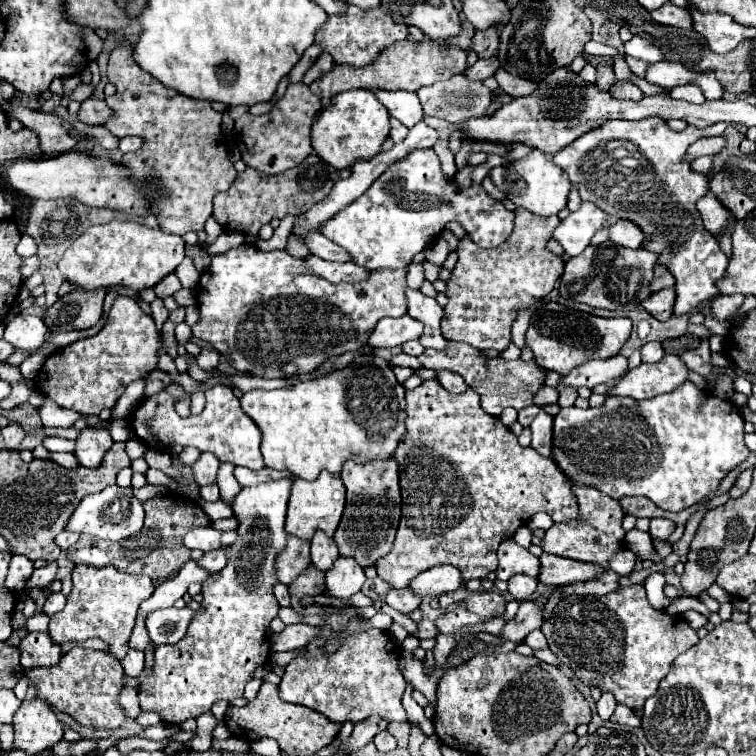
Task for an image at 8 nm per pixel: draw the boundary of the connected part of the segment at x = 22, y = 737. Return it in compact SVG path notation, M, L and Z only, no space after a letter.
M41 699L23 701L15 721L15 743L13 749L25 751L29 755L51 749L63 739L63 727L57 721L53 709Z

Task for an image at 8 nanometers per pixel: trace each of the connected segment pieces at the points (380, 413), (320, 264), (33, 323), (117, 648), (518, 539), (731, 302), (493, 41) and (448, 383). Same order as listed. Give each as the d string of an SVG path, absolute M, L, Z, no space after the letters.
M363 355L363 363L353 363L333 371L327 377L301 381L291 389L265 391L255 389L241 397L241 409L259 425L263 433L261 453L271 469L287 469L299 479L315 481L321 471L339 475L347 459L369 463L373 459L389 459L401 437L405 435L405 389L397 383L389 363L377 355Z
M311 255L305 259L305 263L307 263L307 269L317 273L319 277L325 277L331 283L341 283L341 281L357 283L357 281L369 279L369 271L361 265L351 263L351 261L349 263L335 263L335 261L325 261L325 259Z
M19 315L19 317L15 317L13 321L7 323L3 339L9 341L19 351L33 353L43 345L47 331L49 329L47 329L47 325L43 323L41 317Z
M77 565L71 573L73 589L67 595L67 605L61 613L55 613L49 623L49 635L53 643L67 641L85 641L91 637L103 639L111 653L117 659L123 659L129 651L127 641L133 631L137 611L141 601L149 599L155 591L153 581L149 577L137 577L121 573L113 567L89 567Z
M525 525L525 527L521 527L517 533L515 533L515 537L513 537L513 541L517 543L517 545L521 545L521 547L529 547L531 545L531 537L533 537L533 531Z
M719 295L711 301L711 309L715 313L715 319L727 321L741 307L741 303L743 303L743 295Z
M491 27L487 31L475 31L471 51L475 51L479 57L483 57L483 59L495 57L497 47L499 47L499 33L495 27Z
M439 371L437 375L439 375L439 377L437 377L439 383L441 383L447 391L451 391L451 393L465 393L465 391L467 391L467 385L465 385L465 381L463 381L461 375L451 373L451 371Z

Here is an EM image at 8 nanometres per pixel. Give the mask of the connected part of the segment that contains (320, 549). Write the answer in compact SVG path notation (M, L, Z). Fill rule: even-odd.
M315 533L315 537L311 539L311 563L321 569L327 571L333 567L333 561L339 557L337 553L337 545L333 545L333 539L325 537L325 533Z

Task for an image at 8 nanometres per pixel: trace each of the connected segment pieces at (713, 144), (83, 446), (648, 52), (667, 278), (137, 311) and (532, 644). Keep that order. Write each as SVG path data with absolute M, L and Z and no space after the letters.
M725 135L703 137L703 139L695 141L695 143L687 149L685 159L687 159L687 161L693 161L693 159L697 159L697 157L701 157L701 155L717 155L725 145L727 145Z
M85 427L81 435L75 439L77 449L75 457L81 461L83 467L99 467L105 453L111 449L113 439L107 429L95 429L95 427Z
M635 35L629 43L625 43L625 55L637 57L637 59L643 59L643 61L649 61L649 63L659 63L659 61L665 59L661 49L653 47L647 39L643 39L639 35Z
M655 265L655 275L653 275L653 281L651 281L651 291L659 291L663 287L673 287L675 281L673 281L673 275L661 267L661 265Z
M119 295L107 315L105 327L89 339L79 339L47 357L35 375L35 387L59 407L79 413L99 415L101 409L113 409L129 383L147 377L157 369L159 329L155 321L131 299Z
M536 629L531 632L523 641L532 650L540 650L548 647L547 640L543 635L541 629Z

